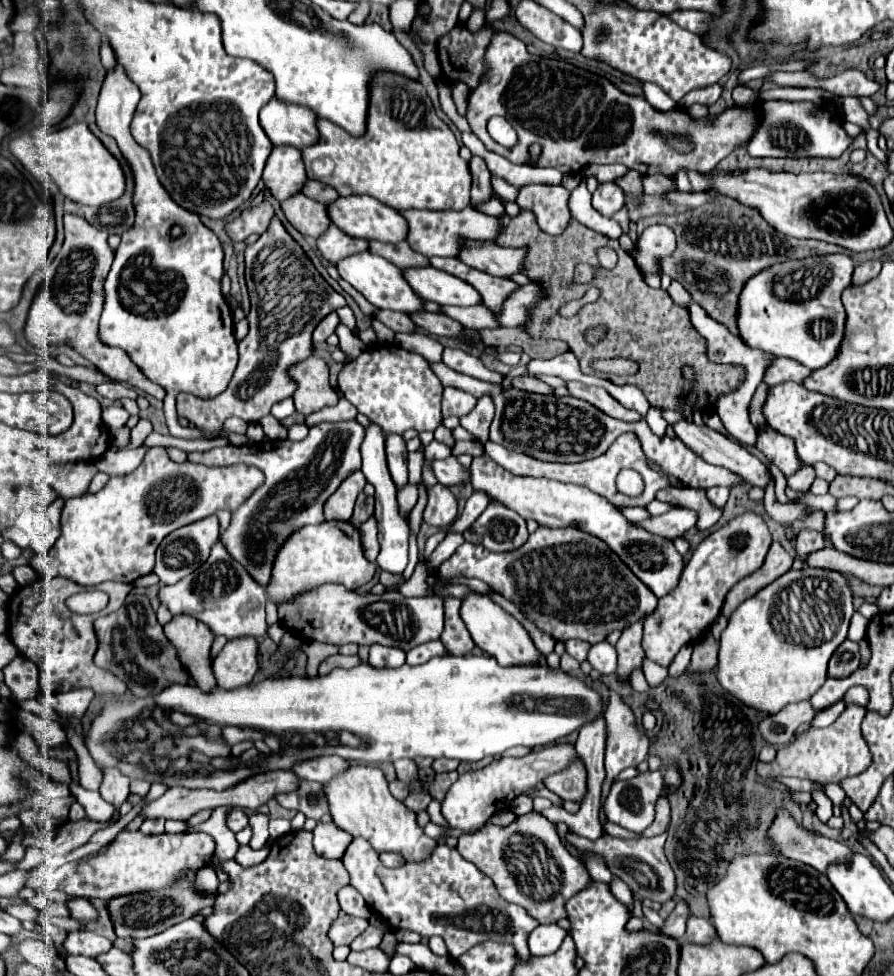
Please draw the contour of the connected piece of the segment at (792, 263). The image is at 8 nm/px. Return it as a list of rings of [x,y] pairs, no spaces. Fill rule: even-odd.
[[[846,254],[786,260],[750,278],[740,296],[738,328],[742,340],[776,356],[792,358],[810,370],[828,366],[844,338],[846,310],[840,294],[852,282],[854,262]]]

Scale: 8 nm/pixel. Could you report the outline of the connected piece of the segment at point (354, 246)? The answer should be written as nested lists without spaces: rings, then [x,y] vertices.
[[[330,226],[326,234],[322,234],[318,238],[318,250],[320,254],[330,262],[330,264],[338,264],[342,258],[348,258],[350,254],[360,254],[368,250],[368,242],[360,240],[360,238],[352,238],[348,234],[344,234],[342,230],[338,230],[338,226]]]

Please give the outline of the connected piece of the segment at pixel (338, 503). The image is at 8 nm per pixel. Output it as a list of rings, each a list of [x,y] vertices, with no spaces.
[[[360,470],[350,474],[342,482],[342,486],[324,504],[326,520],[348,520],[352,516],[354,502],[356,502],[358,494],[362,492],[364,486],[366,486],[366,478],[364,478],[364,474]]]

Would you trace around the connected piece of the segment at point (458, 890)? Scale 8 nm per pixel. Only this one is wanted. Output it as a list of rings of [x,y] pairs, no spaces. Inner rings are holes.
[[[354,838],[352,844],[346,848],[342,862],[350,874],[350,884],[364,896],[366,904],[376,914],[386,916],[392,926],[406,928],[418,932],[420,936],[440,936],[444,938],[450,956],[458,958],[466,950],[470,950],[478,942],[496,940],[496,942],[510,942],[522,958],[530,956],[528,950],[528,934],[538,926],[536,918],[530,918],[522,906],[512,906],[510,902],[502,900],[494,882],[486,878],[472,862],[464,860],[456,848],[438,846],[430,860],[426,862],[412,862],[404,864],[402,868],[386,868],[378,852],[364,840]],[[442,892],[442,896],[440,896]],[[446,894],[446,896],[444,896]],[[478,908],[498,910],[508,916],[508,928],[504,932],[494,930],[474,930],[474,928],[458,928],[458,920],[468,920]]]

